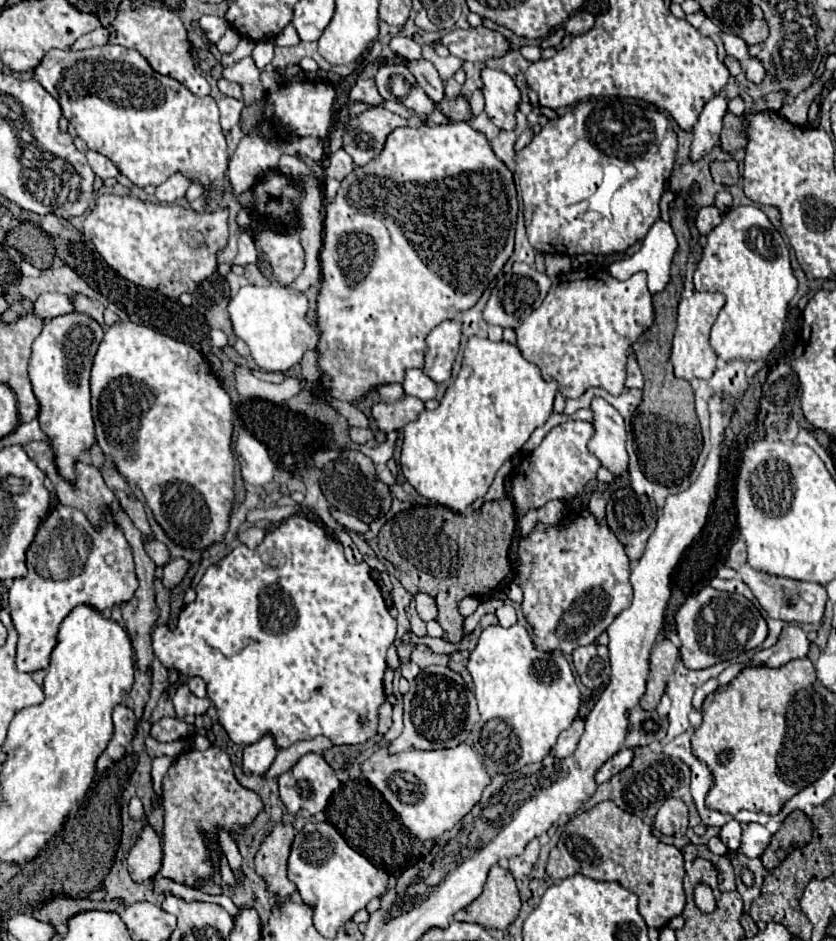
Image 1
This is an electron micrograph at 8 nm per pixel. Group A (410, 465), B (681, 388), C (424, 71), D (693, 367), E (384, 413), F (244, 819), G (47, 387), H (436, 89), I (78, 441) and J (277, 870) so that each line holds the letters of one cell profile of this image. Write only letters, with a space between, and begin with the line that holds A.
A
B
C H
D
E
F
G I
J

